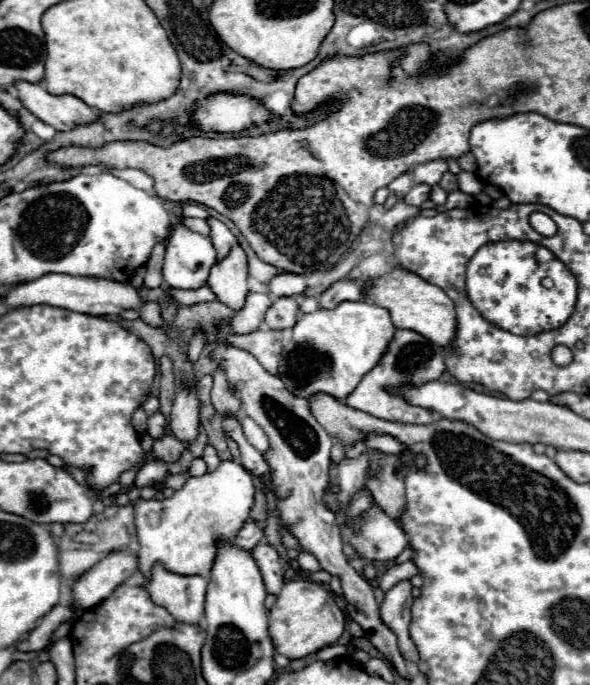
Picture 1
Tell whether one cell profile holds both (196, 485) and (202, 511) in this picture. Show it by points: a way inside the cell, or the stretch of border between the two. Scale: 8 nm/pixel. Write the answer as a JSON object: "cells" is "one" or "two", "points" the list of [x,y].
{"cells":"one","points":[[199,498]]}

